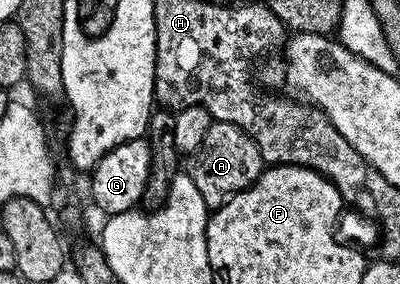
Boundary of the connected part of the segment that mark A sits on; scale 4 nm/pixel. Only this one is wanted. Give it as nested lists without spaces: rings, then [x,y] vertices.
[[[221,120],[215,121],[210,130],[206,130],[202,146],[191,153],[190,160],[192,165],[187,165],[187,174],[194,178],[194,186],[198,186],[198,194],[202,194],[202,202],[206,202],[209,210],[220,208],[230,198],[249,188],[264,173],[266,167],[255,142],[238,126]]]

